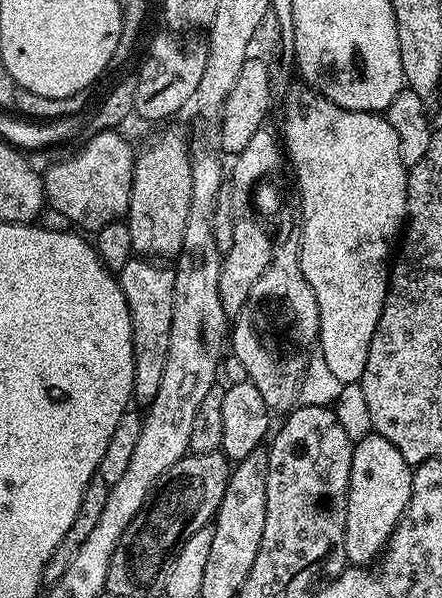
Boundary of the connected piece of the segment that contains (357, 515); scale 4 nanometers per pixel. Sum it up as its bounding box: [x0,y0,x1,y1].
[344,433,414,564]

